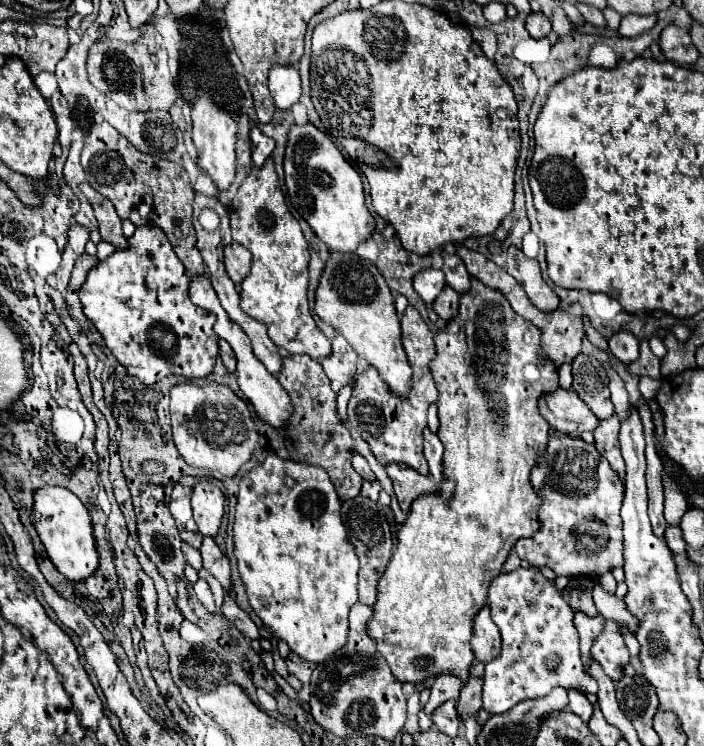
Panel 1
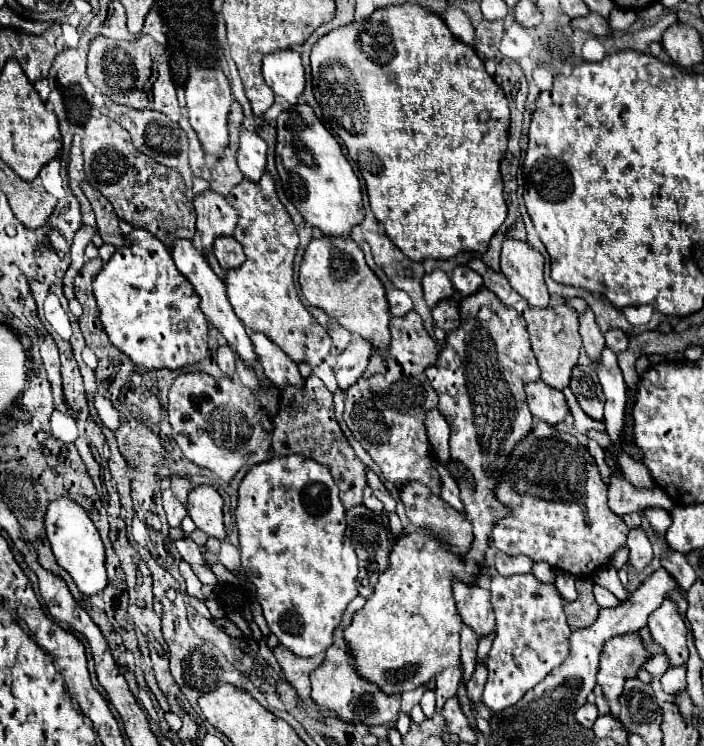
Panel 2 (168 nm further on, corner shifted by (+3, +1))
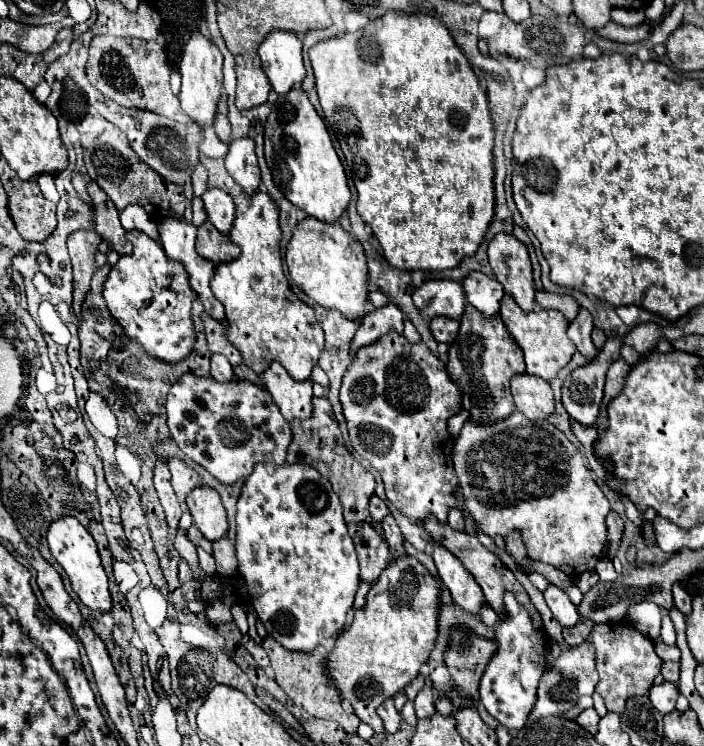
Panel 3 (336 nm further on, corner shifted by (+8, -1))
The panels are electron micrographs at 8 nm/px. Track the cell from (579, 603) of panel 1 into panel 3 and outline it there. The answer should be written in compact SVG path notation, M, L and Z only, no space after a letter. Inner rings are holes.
M579 620L575 626L563 628L565 644L567 644L567 646L577 646L577 644L585 642L585 640L587 640L587 636L591 634L593 626L595 626L595 624L591 624L591 622L583 622L583 620Z

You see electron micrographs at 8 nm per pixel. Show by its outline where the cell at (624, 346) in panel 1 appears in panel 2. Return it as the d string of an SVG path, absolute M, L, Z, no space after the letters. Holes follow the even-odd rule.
M608 330L604 334L604 338L606 338L606 346L616 354L620 354L628 348L628 336L622 330Z

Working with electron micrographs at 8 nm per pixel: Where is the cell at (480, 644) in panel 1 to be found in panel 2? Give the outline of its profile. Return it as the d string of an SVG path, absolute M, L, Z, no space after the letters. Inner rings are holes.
M452 580L454 598L458 612L478 636L486 636L494 630L494 610L490 604L490 590L480 584L464 584L462 580Z

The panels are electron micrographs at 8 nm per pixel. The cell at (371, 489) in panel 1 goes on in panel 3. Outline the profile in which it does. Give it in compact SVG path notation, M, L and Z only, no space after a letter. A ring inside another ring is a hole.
M373 494L371 500L369 500L369 518L371 518L373 522L381 522L387 512L389 512L387 504L385 504L377 494Z

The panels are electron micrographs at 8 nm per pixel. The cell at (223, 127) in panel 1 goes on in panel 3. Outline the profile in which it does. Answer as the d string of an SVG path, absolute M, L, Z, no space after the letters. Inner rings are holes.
M195 32L185 50L183 50L183 58L179 62L179 72L181 72L181 108L183 112L201 128L213 126L215 114L217 114L217 102L221 98L221 88L223 88L223 74L221 74L221 66L223 66L223 56L219 52L219 48L207 40L203 34Z

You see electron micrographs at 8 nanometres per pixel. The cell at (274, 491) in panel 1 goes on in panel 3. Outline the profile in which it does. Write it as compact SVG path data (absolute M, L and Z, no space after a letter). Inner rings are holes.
M261 462L255 466L253 474L245 480L243 488L241 488L241 496L237 502L237 538L235 538L235 550L237 550L237 560L239 560L239 572L247 584L247 594L249 600L259 616L259 620L263 622L267 634L271 634L281 646L285 646L287 650L315 650L319 646L319 642L323 638L331 638L337 630L343 628L345 624L345 616L349 612L349 608L353 606L353 598L359 586L359 562L357 562L357 554L355 554L355 546L351 536L347 534L347 524L343 520L343 510L341 510L341 502L337 498L337 494L331 488L331 482L327 478L323 478L313 466L307 466L303 462L297 464L271 464L271 462Z

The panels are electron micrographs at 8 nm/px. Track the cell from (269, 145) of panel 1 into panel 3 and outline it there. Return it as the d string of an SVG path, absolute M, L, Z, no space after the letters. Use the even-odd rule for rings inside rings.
M239 138L229 144L229 152L225 156L225 168L247 194L253 194L259 188L261 172L257 166L255 144L251 138Z

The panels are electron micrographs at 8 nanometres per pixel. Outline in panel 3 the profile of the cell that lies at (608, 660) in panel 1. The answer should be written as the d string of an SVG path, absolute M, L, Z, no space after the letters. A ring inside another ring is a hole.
M599 624L593 628L589 638L597 652L597 670L599 670L597 692L603 696L609 712L621 714L625 710L627 698L649 694L649 688L653 686L653 678L661 670L661 658L655 654L651 638L645 638L633 626Z

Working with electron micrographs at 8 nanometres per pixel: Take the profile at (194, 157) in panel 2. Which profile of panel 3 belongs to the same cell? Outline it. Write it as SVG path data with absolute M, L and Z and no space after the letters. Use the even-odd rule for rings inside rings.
M203 164L195 166L195 170L191 174L191 182L193 182L195 196L201 196L207 190L207 170L203 168Z

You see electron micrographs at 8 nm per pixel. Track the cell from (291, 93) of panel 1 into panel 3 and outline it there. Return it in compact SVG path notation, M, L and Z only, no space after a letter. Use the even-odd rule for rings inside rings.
M271 32L259 48L263 70L277 94L287 94L305 78L301 40L291 32Z

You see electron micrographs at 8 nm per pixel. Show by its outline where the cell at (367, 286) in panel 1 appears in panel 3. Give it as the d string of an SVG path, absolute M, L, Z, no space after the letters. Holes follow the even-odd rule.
M305 218L299 222L287 246L285 260L291 280L311 300L315 300L315 304L329 310L339 310L345 318L355 322L365 316L365 306L369 304L369 278L363 246L339 224L325 224L315 218Z

